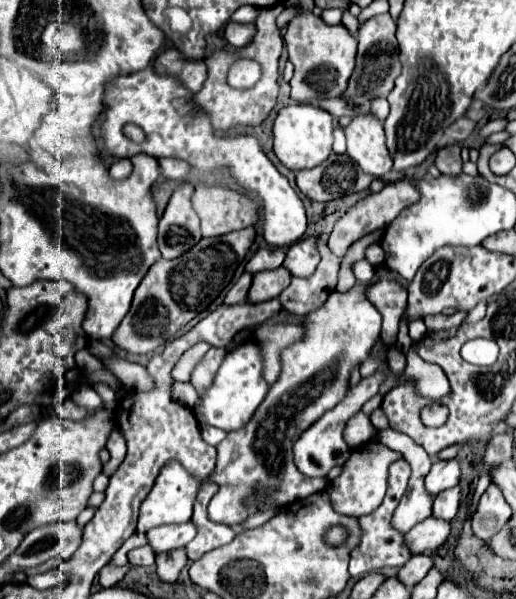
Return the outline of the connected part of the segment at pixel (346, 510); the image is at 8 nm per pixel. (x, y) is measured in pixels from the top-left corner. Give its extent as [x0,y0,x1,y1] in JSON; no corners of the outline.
[325,440,401,518]

